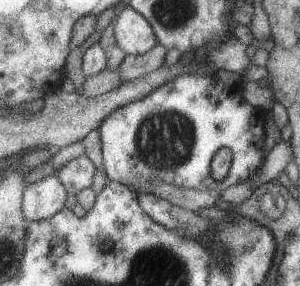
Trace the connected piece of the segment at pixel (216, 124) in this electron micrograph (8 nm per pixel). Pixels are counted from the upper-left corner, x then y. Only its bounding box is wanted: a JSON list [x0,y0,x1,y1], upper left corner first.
[97,75,265,195]

